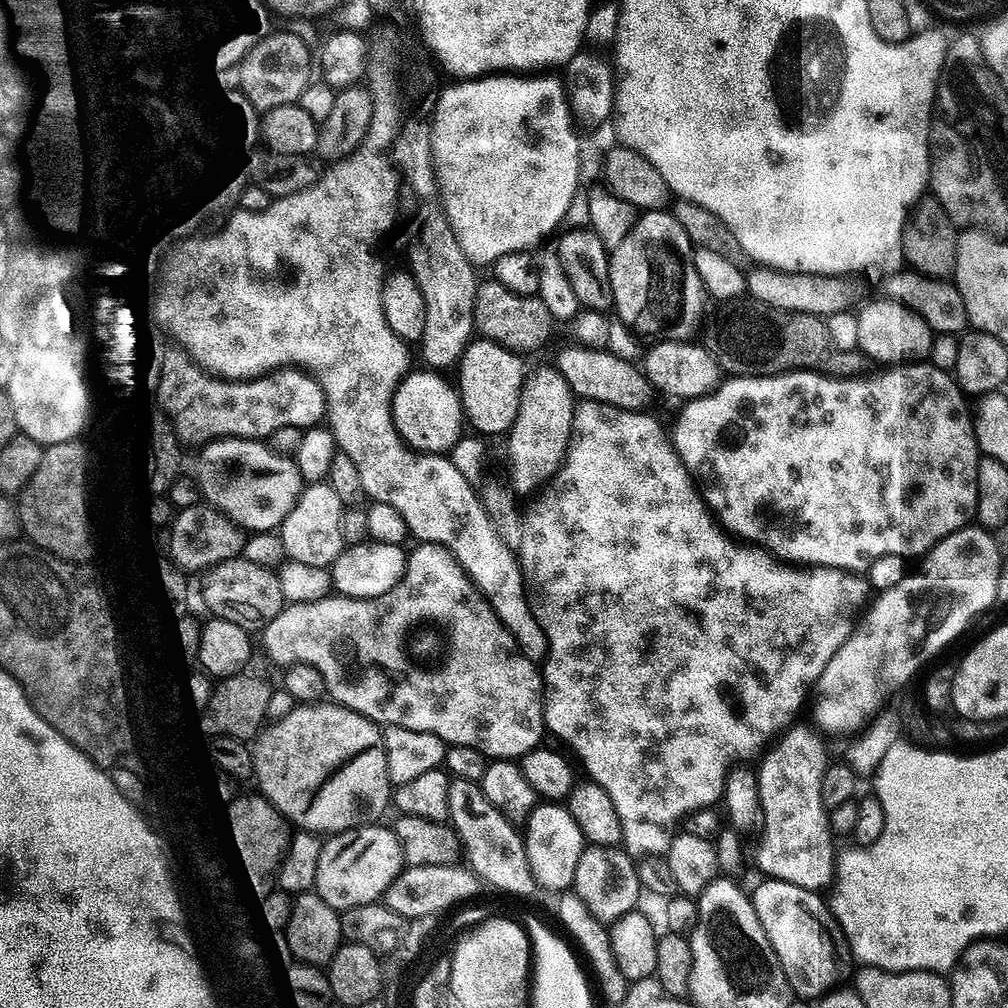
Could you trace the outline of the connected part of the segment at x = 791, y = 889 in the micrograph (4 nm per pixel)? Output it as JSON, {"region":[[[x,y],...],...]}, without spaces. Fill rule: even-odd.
{"region":[[[764,878],[750,895],[754,914],[758,914],[758,922],[762,922],[762,930],[766,930],[766,938],[770,938],[770,946],[774,946],[797,997],[812,1002],[845,983],[844,975],[853,971],[854,957],[829,901],[823,900],[820,892],[794,886],[794,882]]]}

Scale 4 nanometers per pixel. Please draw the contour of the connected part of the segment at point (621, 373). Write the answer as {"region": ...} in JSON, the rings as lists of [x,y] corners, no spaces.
{"region":[[[571,347],[562,349],[554,362],[580,400],[598,400],[633,410],[649,407],[647,404],[651,402],[652,394],[654,395],[654,385],[635,363],[618,358],[603,348]]]}

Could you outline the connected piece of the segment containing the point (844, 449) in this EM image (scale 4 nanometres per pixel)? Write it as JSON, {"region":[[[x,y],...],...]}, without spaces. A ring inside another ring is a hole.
{"region":[[[905,362],[899,366],[885,367],[877,376],[872,375],[851,376],[843,380],[837,376],[824,376],[820,372],[797,370],[780,372],[777,376],[732,376],[725,379],[715,392],[689,400],[681,407],[685,408],[677,414],[676,425],[670,428],[672,444],[688,471],[698,481],[705,501],[718,513],[719,523],[729,533],[797,566],[843,568],[845,572],[860,574],[872,560],[886,554],[905,558],[923,557],[939,540],[973,523],[982,453],[974,434],[973,413],[960,385],[949,373],[934,367],[931,362]]]}

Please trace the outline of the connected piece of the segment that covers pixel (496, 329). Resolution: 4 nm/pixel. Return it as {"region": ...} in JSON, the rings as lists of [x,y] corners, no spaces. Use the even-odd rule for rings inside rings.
{"region":[[[499,282],[481,283],[476,291],[475,331],[521,354],[536,352],[552,336],[552,312],[539,295],[519,296]]]}

